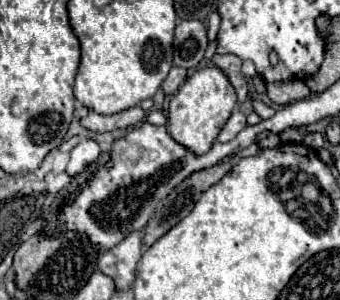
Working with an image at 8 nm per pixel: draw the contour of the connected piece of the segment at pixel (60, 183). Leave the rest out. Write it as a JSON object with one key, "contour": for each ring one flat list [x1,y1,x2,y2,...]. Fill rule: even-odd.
{"contour":[[49,172,47,176,45,176,45,184,47,184,47,188,45,188,45,194,51,194,51,196,55,196,55,194,59,194,63,188,67,188,69,184,71,184,71,176,67,176,65,172,61,172,61,174,53,174,53,172]]}

